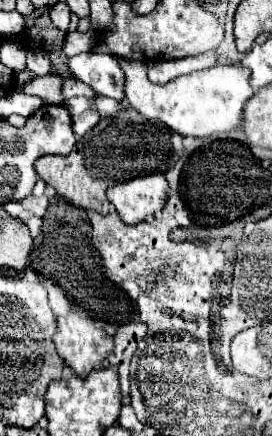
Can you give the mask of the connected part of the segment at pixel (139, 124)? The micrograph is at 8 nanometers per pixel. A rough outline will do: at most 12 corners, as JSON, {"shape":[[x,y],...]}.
{"shape":[[132,108],[34,168],[74,206],[108,214],[108,186],[166,172],[180,134]]}

